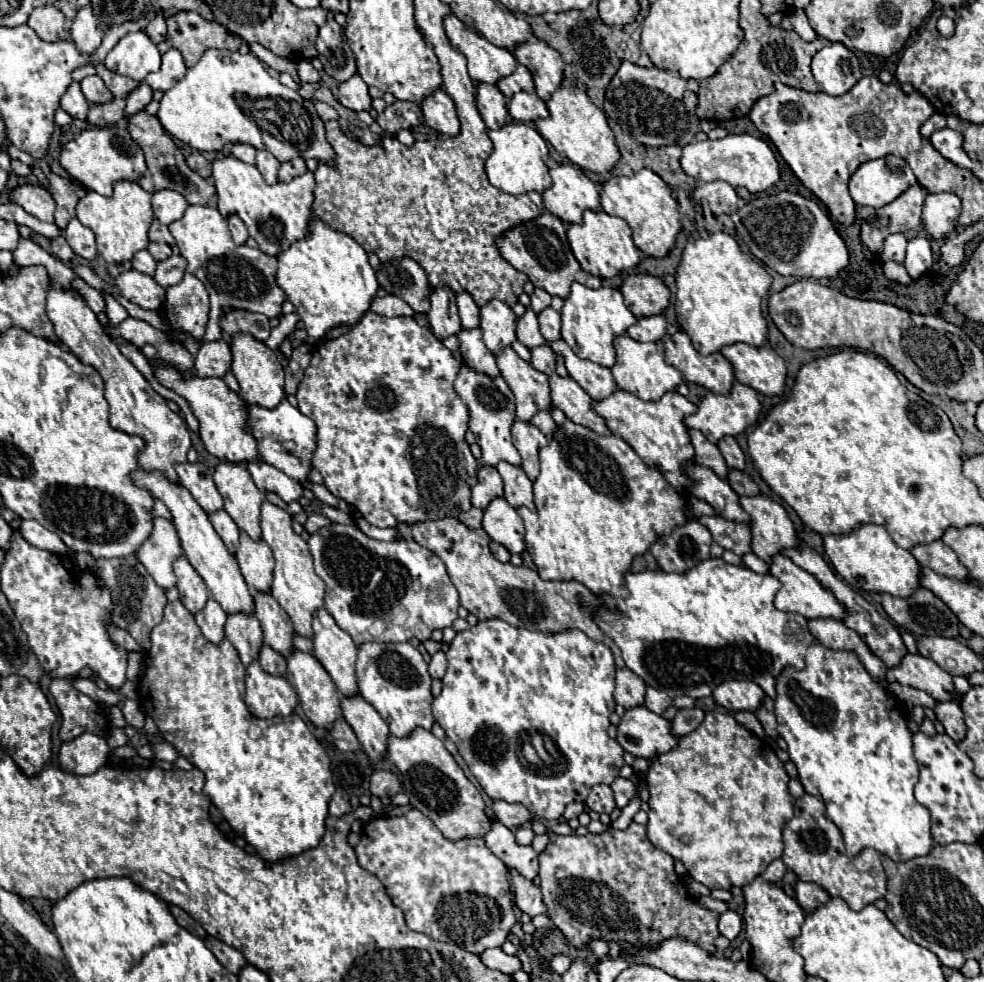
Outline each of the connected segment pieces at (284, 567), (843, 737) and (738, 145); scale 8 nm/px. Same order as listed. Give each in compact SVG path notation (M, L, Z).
M267 499L263 501L263 505L261 505L261 539L271 547L273 555L275 555L275 571L273 571L271 595L277 599L277 603L291 617L295 631L299 635L313 637L311 615L313 615L315 609L323 607L325 583L321 583L321 579L317 579L317 575L313 571L313 557L309 555L309 547L293 531L291 523L293 523L293 519L285 509L269 503Z
M819 641L811 643L807 647L807 663L805 669L797 669L793 665L787 665L775 681L777 687L777 699L775 699L775 717L777 717L777 731L779 735L787 741L789 747L789 757L795 763L797 771L799 771L799 781L803 785L803 789L809 795L819 795L825 801L827 807L827 819L831 819L843 833L845 839L845 847L847 847L847 855L855 857L861 849L865 847L873 847L879 853L891 857L893 861L909 861L913 857L919 855L927 855L933 847L933 839L931 839L931 827L929 827L929 811L925 811L925 807L921 807L913 795L913 787L919 781L919 765L917 759L913 755L913 733L907 727L905 721L905 711L901 711L901 705L897 699L891 697L891 693L883 687L881 681L877 681L875 677L869 675L869 671L865 669L863 661L859 659L859 655L855 651L833 651L827 649L825 645L821 645Z
M747 133L727 135L717 141L707 139L701 143L689 143L681 155L681 167L689 177L693 177L697 181L723 179L729 185L733 185L733 187L741 185L741 187L749 189L751 193L765 191L779 181L779 163L775 159L775 153L763 139L747 135Z

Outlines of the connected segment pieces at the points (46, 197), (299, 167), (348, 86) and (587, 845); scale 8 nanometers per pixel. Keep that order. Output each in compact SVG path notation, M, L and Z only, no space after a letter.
M23 185L23 187L17 187L17 189L11 193L11 199L13 199L17 205L21 205L27 213L35 215L37 219L47 221L47 223L53 223L55 201L53 201L53 197L49 195L47 189L33 187L33 185Z
M295 157L295 159L291 159L291 161L281 163L281 169L279 169L279 181L289 181L289 179L293 179L293 177L297 177L297 175L303 175L305 171L307 171L305 159Z
M355 73L351 79L339 83L335 97L337 97L337 101L339 101L343 107L353 109L353 111L357 111L357 113L371 109L371 95L367 93L367 85L365 85L365 81L359 77L359 73Z
M631 823L625 831L609 827L607 831L585 837L563 837L547 833L549 845L539 855L539 877L547 915L555 927L571 939L575 947L585 947L591 937L621 941L623 949L633 943L657 943L683 937L715 955L715 937L719 937L719 913L699 907L673 871L673 857L653 847L645 825Z

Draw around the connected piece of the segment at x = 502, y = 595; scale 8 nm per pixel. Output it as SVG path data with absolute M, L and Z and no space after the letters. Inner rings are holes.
M443 517L423 523L399 523L397 541L401 539L417 541L419 545L433 551L445 563L447 573L459 591L461 605L469 613L477 615L479 621L501 619L509 625L533 631L581 629L591 639L609 645L615 655L615 665L625 667L621 651L617 651L617 645L599 631L591 617L589 607L597 605L599 599L585 585L577 581L543 581L537 575L537 571L529 567L515 567L511 563L497 561L489 551L489 535L483 529L469 529L457 517ZM579 599L583 601L583 605L579 605Z

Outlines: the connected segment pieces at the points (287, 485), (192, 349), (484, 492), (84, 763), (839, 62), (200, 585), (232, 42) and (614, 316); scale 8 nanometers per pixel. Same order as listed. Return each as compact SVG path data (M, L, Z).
M249 461L247 469L261 493L277 493L285 503L299 501L303 497L303 487L283 471L261 461Z
M191 205L179 221L173 221L169 225L169 231L175 237L175 245L179 247L181 255L187 259L187 271L203 281L211 297L209 325L201 341L193 341L181 335L179 331L171 331L171 335L179 339L181 345L189 353L195 355L203 341L207 343L207 341L219 339L219 311L225 307L247 309L247 311L263 313L267 317L277 317L281 313L281 303L285 301L285 293L275 283L277 259L263 253L261 249L253 249L247 245L235 245L231 241L227 221L217 209L203 207L203 205Z
M479 465L479 469L477 469L477 485L471 487L471 503L473 503L473 507L485 509L489 505L489 499L495 499L497 495L503 495L501 475L491 465Z
M81 733L77 739L63 743L59 751L59 765L77 775L89 775L109 761L109 745L105 737L95 733Z
M831 43L815 53L811 71L821 91L827 95L845 95L857 81L859 71L853 71L853 53L843 43Z
M183 555L175 559L173 569L175 569L175 575L177 575L177 589L179 589L179 595L181 595L181 603L191 613L199 611L209 599L205 581L201 579L201 575L193 569L193 565Z
M181 11L167 19L169 33L167 43L185 57L185 65L193 67L205 49L229 49L237 51L243 39L231 33L217 21L207 21L199 13Z
M571 283L571 293L561 309L561 321L563 321L561 337L569 343L569 347L573 347L577 357L589 359L603 367L613 367L615 363L613 339L625 333L627 327L637 323L635 315L625 307L619 289L615 287L589 289L581 283Z

